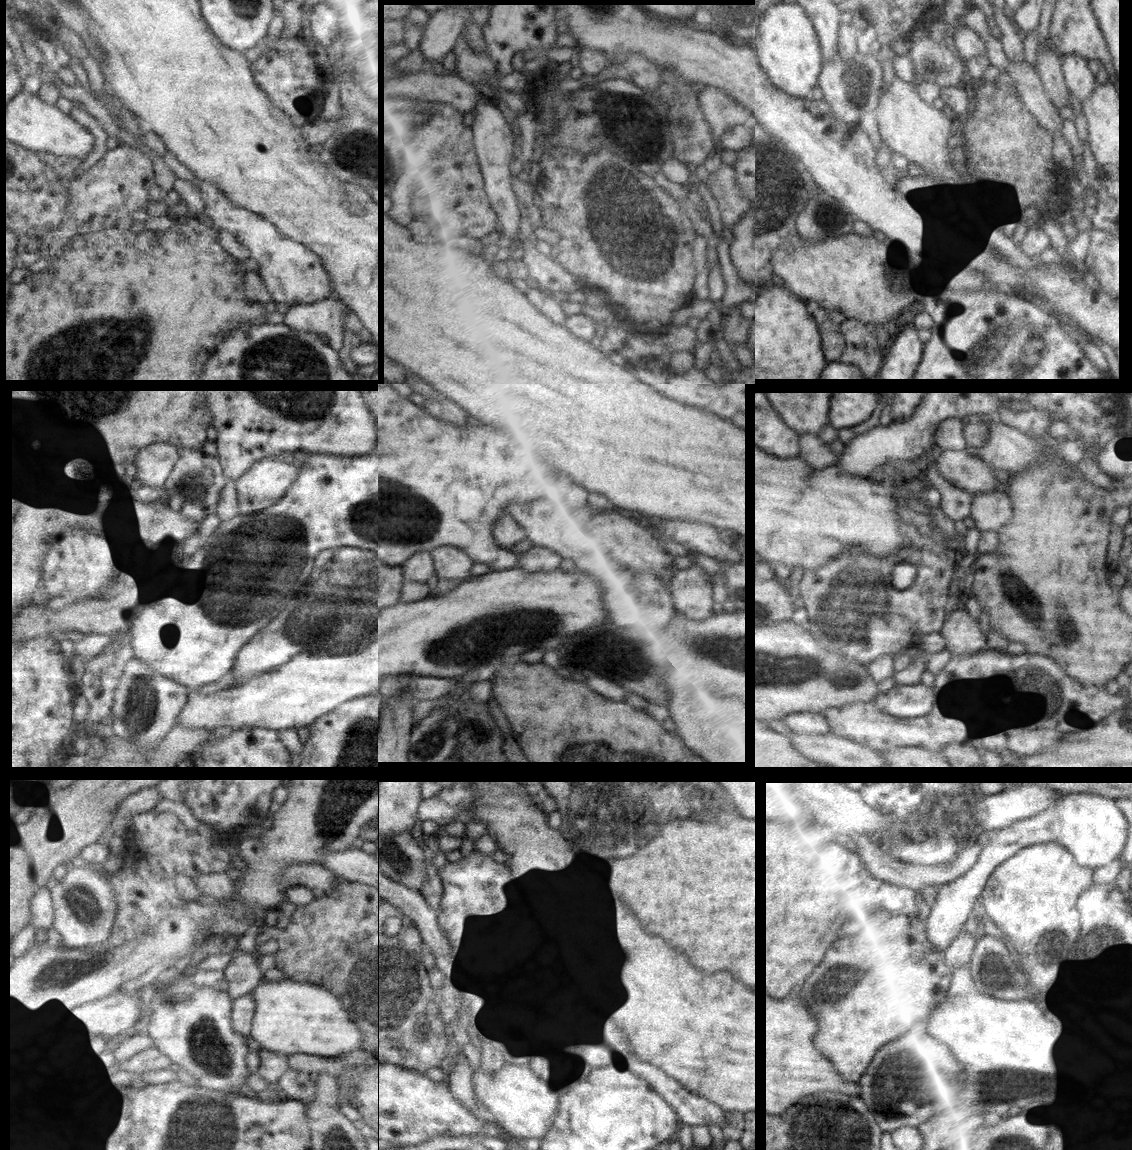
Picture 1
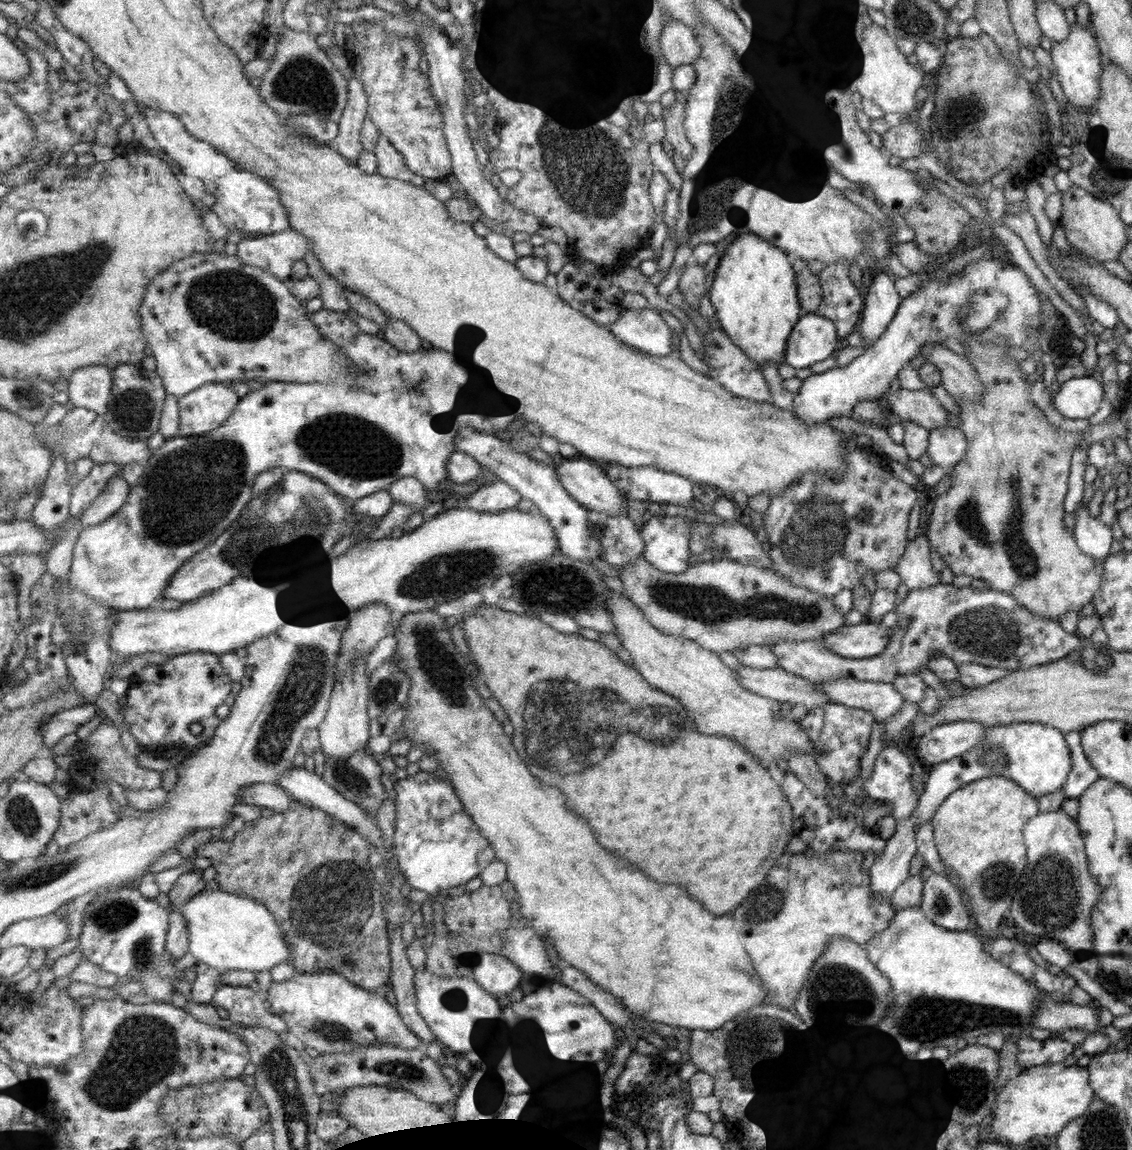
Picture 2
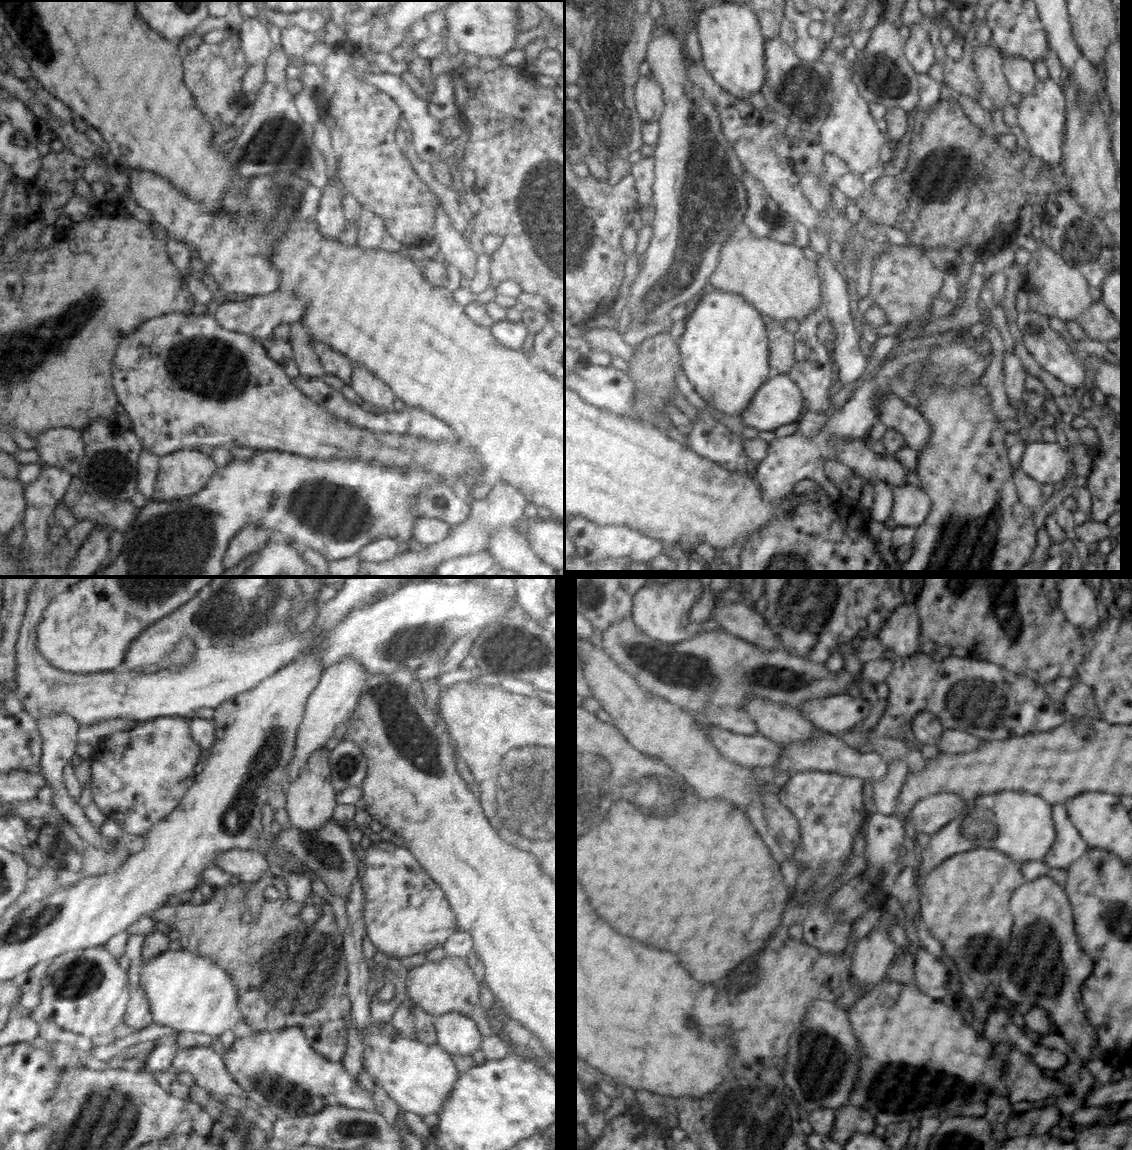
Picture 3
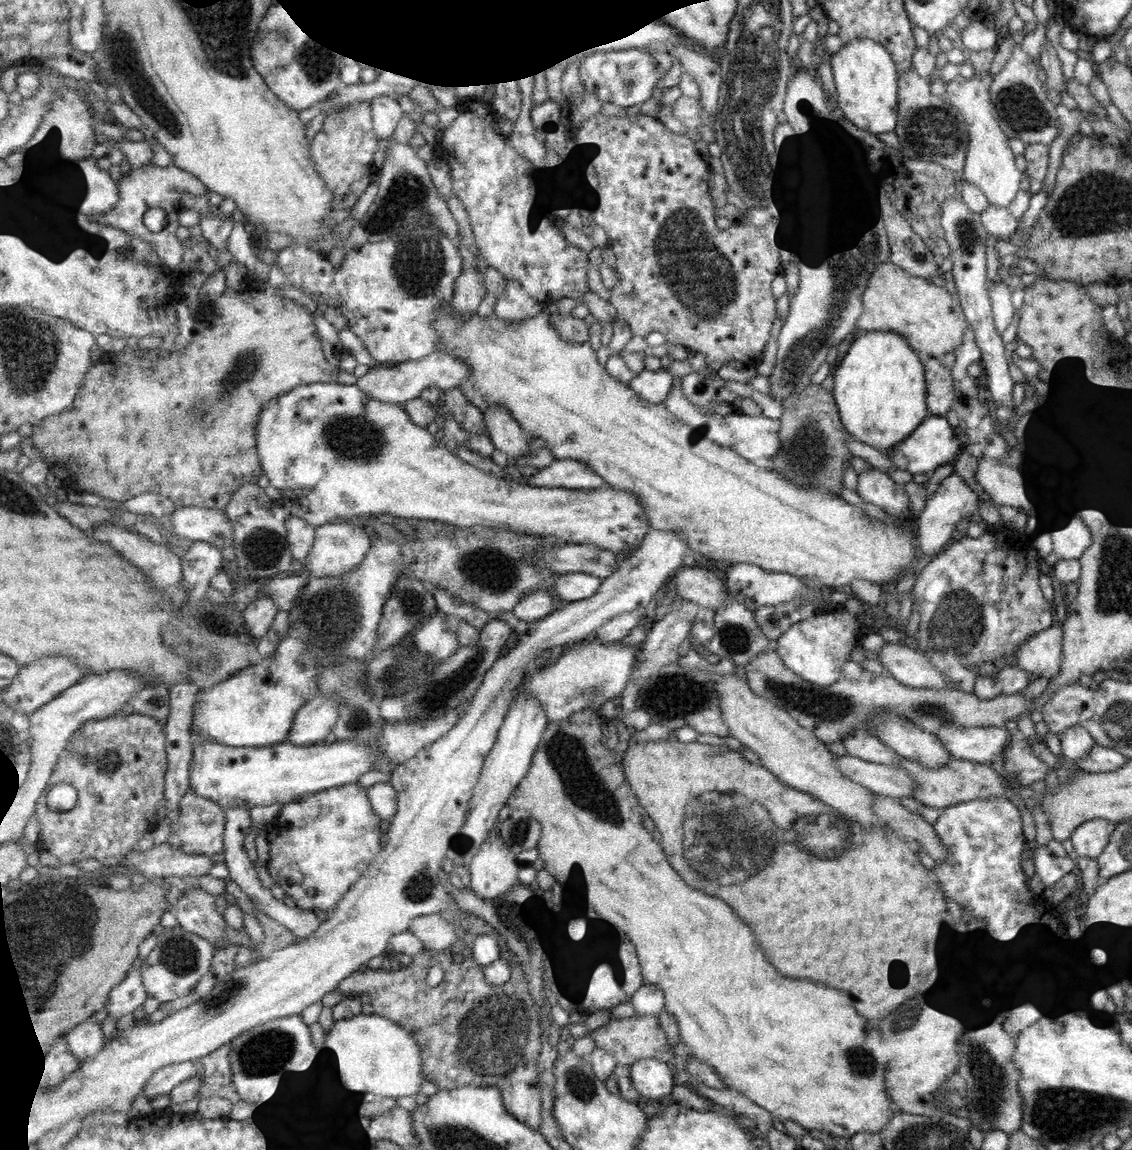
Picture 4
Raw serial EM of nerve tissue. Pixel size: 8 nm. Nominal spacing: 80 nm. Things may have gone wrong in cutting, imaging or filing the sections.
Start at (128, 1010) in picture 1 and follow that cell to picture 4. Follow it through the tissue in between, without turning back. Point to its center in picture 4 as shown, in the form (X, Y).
(163, 1083)

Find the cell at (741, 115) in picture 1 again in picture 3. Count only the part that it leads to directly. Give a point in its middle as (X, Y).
(649, 100)

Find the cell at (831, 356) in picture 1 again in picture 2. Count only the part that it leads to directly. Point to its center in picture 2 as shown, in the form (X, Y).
(811, 297)

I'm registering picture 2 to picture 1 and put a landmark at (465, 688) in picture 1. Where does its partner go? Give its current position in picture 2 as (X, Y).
(426, 625)

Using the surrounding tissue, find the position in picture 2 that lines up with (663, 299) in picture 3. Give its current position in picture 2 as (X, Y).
(693, 238)

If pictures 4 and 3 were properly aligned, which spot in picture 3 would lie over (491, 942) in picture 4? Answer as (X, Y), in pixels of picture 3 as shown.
(304, 881)

